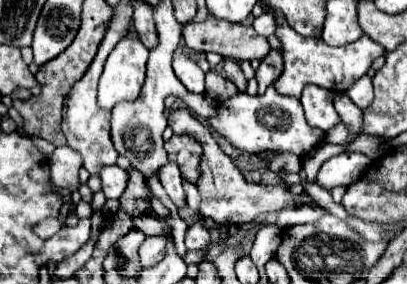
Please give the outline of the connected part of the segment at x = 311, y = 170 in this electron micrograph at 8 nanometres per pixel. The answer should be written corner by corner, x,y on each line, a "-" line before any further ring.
325,143
323,145
315,147
303,158
303,170
306,173
306,181
314,183
316,181
317,174
322,164
331,158
338,155
346,149
346,145
334,145
331,143

